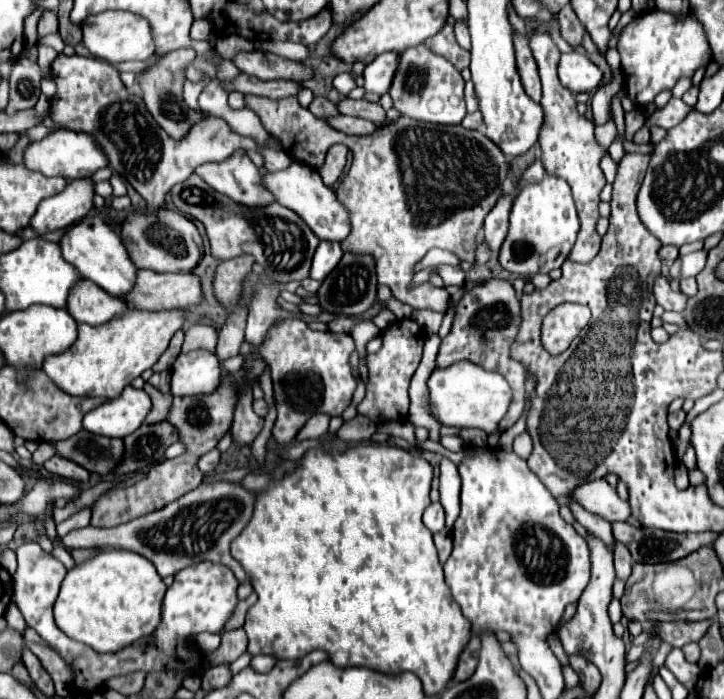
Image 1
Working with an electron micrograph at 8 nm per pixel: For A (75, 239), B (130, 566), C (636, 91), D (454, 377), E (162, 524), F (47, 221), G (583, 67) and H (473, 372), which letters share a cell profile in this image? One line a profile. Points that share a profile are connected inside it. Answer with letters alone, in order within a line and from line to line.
A
B
C
D H
E
F
G

